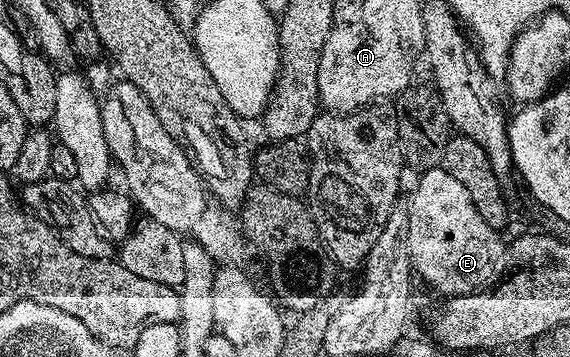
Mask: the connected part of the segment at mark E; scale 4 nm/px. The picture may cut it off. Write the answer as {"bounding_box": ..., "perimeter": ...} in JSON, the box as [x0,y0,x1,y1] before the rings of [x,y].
{"bounding_box":[406,165,507,297],"perimeter":[[[441,165],[429,167],[417,177],[418,184],[406,207],[410,262],[417,278],[419,275],[428,286],[435,287],[442,297],[470,295],[491,286],[503,274],[507,262],[503,236],[476,213],[464,185]]]}

